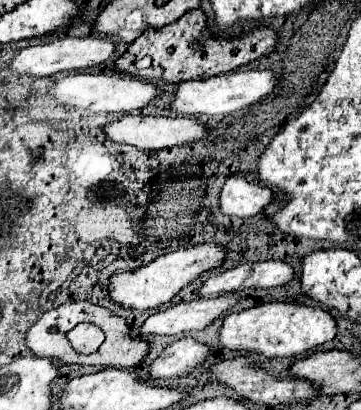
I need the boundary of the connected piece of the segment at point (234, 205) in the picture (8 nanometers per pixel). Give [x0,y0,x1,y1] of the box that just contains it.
[220,176,272,218]

